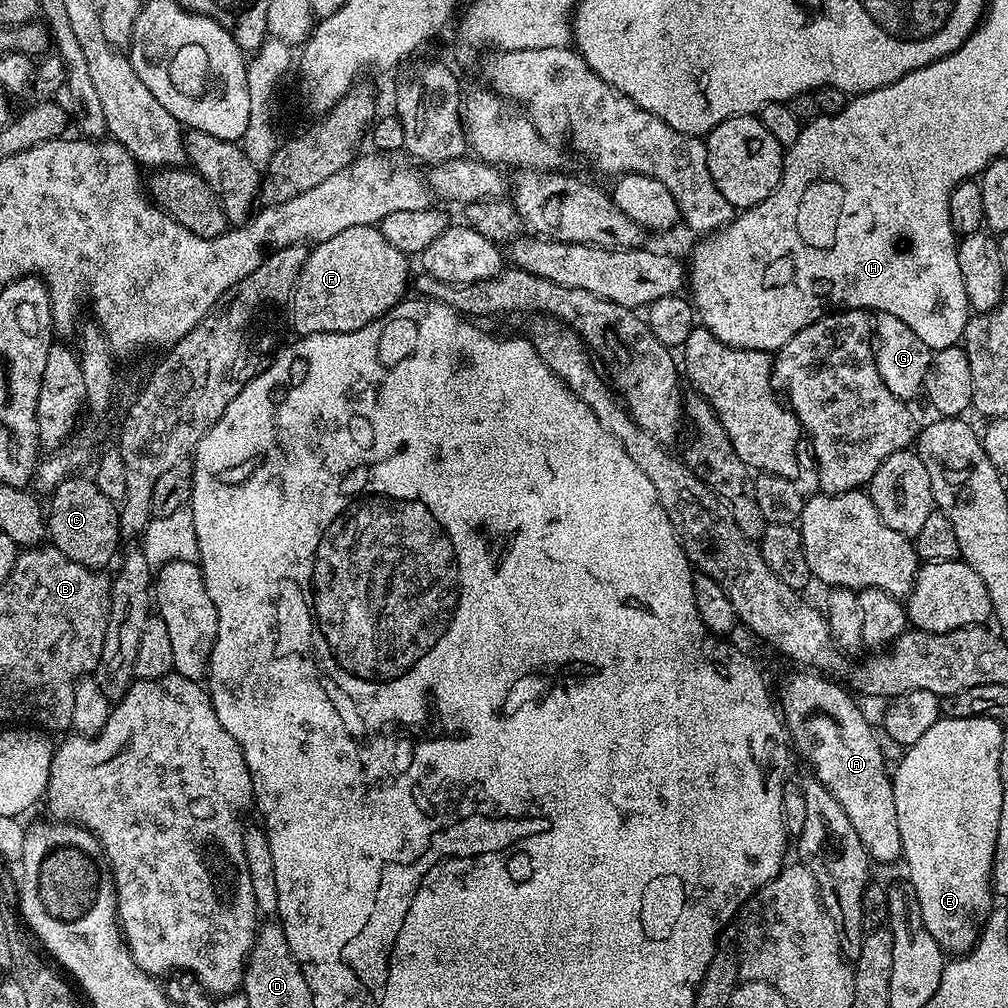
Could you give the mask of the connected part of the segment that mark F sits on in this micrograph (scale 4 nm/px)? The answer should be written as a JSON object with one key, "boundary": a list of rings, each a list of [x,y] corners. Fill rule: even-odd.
{"boundary":[[[375,224],[370,226],[350,226],[350,230],[342,230],[342,234],[334,234],[330,238],[319,241],[309,251],[306,258],[306,266],[302,266],[302,274],[296,283],[296,289],[292,292],[292,302],[290,305],[290,328],[297,337],[309,336],[310,334],[318,334],[319,332],[353,332],[354,330],[362,330],[362,326],[366,326],[370,322],[374,322],[378,318],[382,318],[388,313],[395,304],[399,304],[405,299],[407,288],[410,288],[410,276],[408,280],[408,264],[409,257],[403,252],[394,250],[394,246],[390,246],[390,242],[386,242],[386,238],[382,238],[379,227]]]}

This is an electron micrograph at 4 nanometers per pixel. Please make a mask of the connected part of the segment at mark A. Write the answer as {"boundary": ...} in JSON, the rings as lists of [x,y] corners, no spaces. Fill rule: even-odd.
{"boundary":[[[808,674],[812,676],[792,676],[784,684],[784,689],[780,692],[780,700],[778,696],[778,708],[782,713],[782,719],[784,722],[784,727],[786,729],[787,735],[790,737],[790,744],[793,749],[796,748],[800,751],[800,756],[809,764],[811,775],[818,778],[818,782],[822,782],[822,786],[826,786],[826,790],[830,790],[830,794],[834,794],[834,798],[838,798],[838,802],[842,806],[842,810],[846,810],[846,818],[850,818],[850,822],[854,826],[854,830],[858,830],[858,834],[862,838],[864,843],[864,848],[867,850],[869,857],[873,861],[876,860],[880,864],[888,864],[891,860],[899,861],[902,856],[902,838],[898,834],[898,806],[894,806],[894,790],[892,789],[892,778],[890,775],[890,768],[884,765],[884,756],[886,760],[886,752],[880,749],[881,737],[878,735],[876,737],[876,732],[874,729],[868,725],[868,720],[864,717],[864,712],[855,704],[854,701],[848,697],[847,692],[839,688],[836,684],[831,684],[831,679],[825,678],[820,674]]]}

